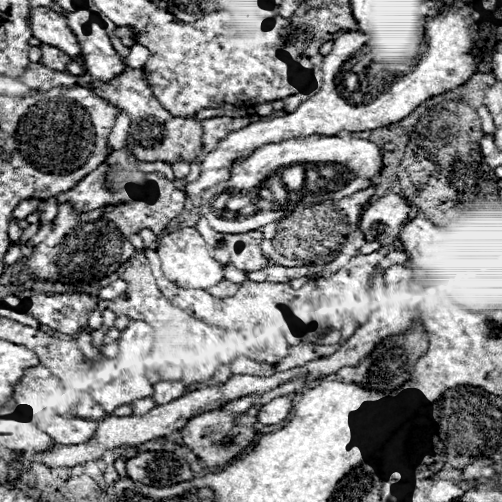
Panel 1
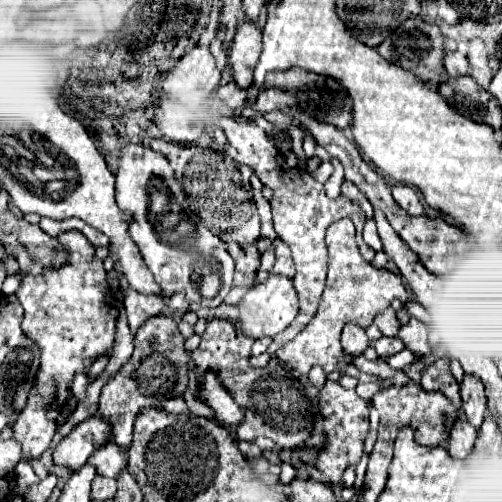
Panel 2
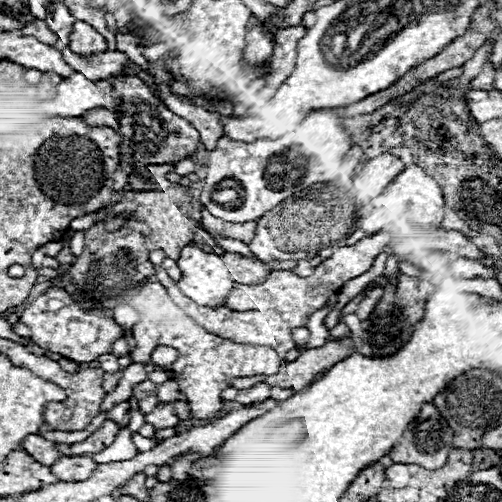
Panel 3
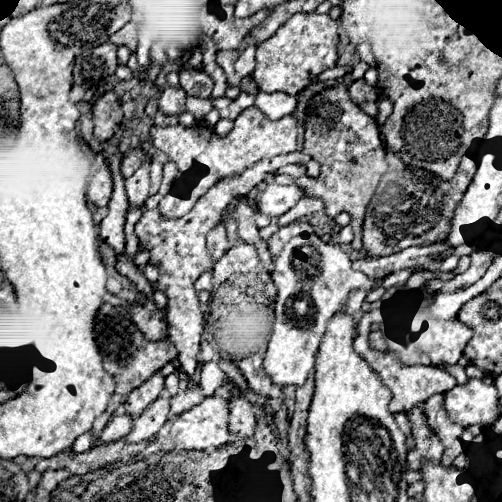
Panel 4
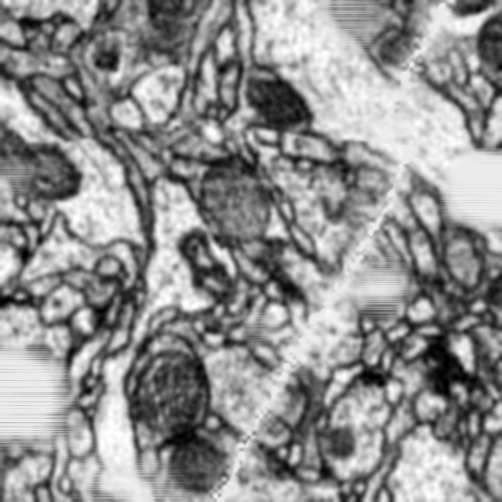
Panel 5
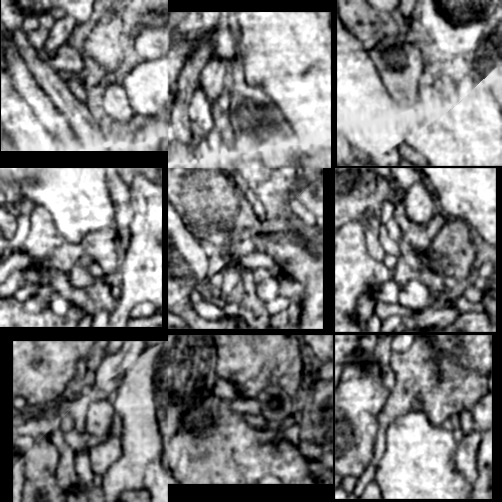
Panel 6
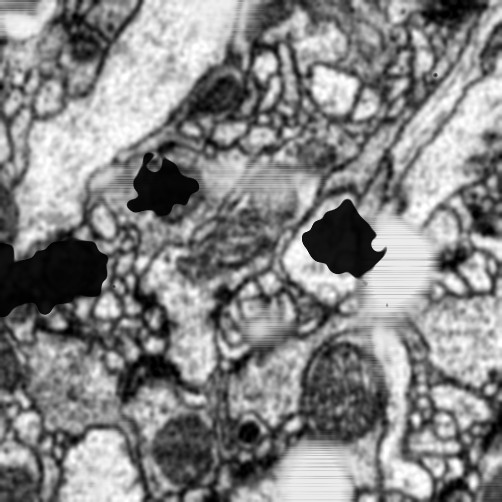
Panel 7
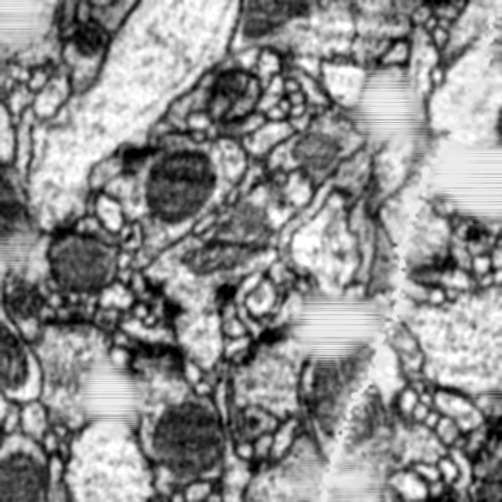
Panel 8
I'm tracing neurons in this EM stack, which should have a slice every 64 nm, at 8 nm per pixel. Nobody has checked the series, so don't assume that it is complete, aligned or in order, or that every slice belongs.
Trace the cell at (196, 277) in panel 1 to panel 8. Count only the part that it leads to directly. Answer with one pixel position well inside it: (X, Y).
(258, 303)

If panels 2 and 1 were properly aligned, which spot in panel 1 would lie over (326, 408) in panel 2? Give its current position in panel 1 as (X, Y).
(74, 290)

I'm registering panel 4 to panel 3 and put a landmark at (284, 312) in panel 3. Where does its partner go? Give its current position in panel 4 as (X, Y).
(174, 249)

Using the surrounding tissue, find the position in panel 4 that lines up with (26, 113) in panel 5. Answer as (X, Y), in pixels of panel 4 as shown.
(325, 490)

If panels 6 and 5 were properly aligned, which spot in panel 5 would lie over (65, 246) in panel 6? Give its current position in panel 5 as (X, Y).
(88, 251)

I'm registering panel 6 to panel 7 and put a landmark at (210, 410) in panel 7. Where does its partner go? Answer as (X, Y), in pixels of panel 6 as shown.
(312, 379)

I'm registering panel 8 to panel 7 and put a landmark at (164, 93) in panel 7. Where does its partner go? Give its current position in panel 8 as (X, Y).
(167, 85)

